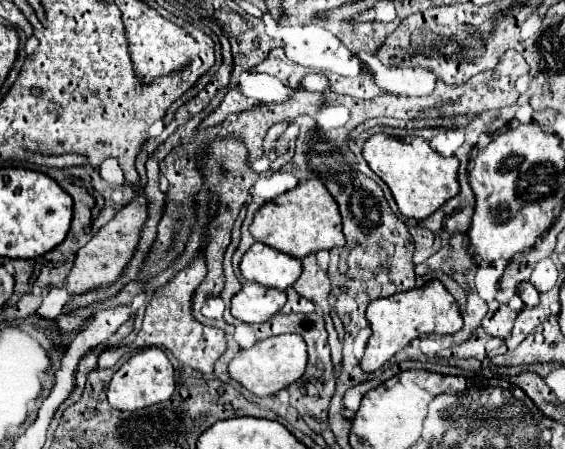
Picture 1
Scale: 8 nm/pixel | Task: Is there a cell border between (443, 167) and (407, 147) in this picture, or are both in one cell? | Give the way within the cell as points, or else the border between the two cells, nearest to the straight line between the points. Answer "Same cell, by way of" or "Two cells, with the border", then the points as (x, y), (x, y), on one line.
Same cell, by way of (443, 164), (431, 163)

